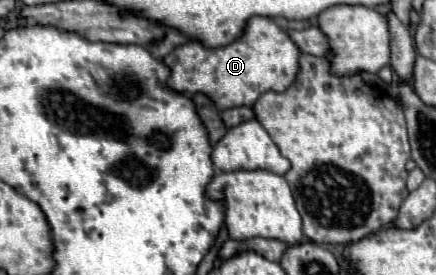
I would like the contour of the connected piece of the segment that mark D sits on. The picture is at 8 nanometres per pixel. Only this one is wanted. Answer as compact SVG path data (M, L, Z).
M253 16L245 22L245 30L235 42L219 48L205 48L191 40L167 54L163 64L171 70L167 80L171 90L181 94L201 92L213 100L217 110L227 110L233 106L253 106L263 92L283 92L289 88L297 74L297 58L299 50L281 26L271 18Z

